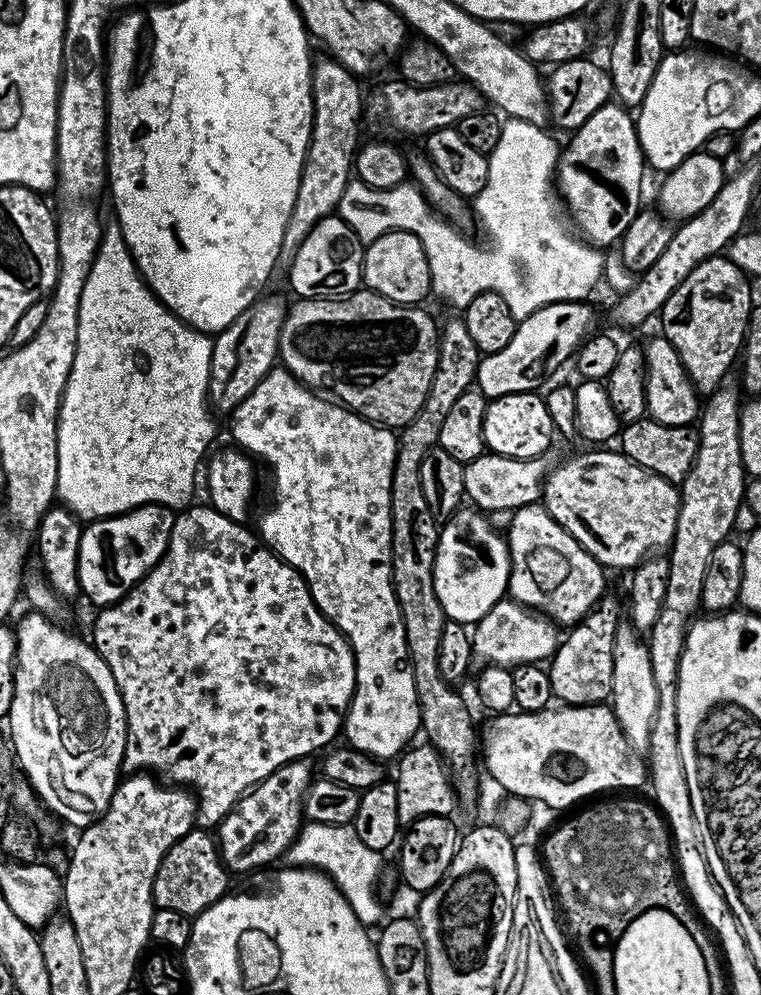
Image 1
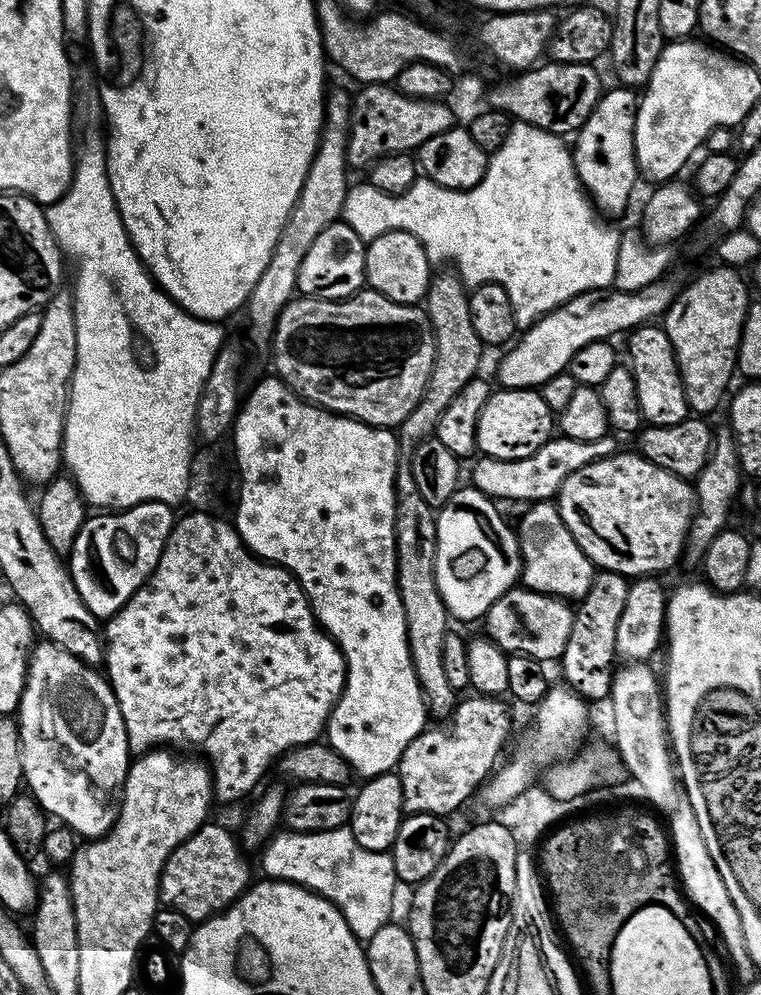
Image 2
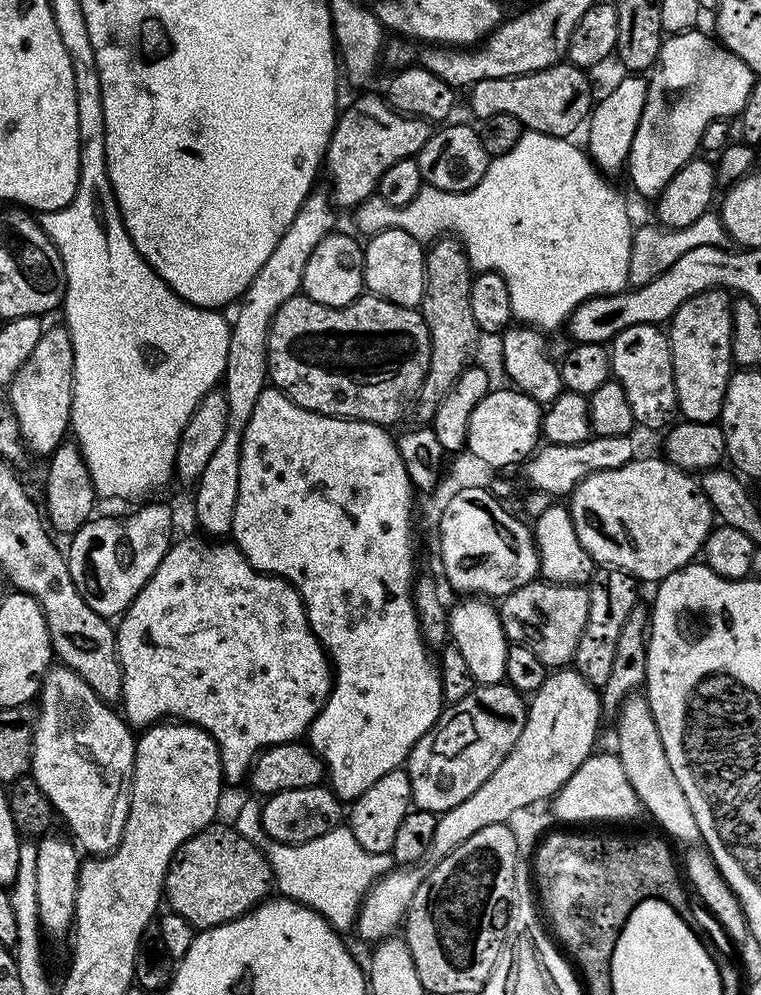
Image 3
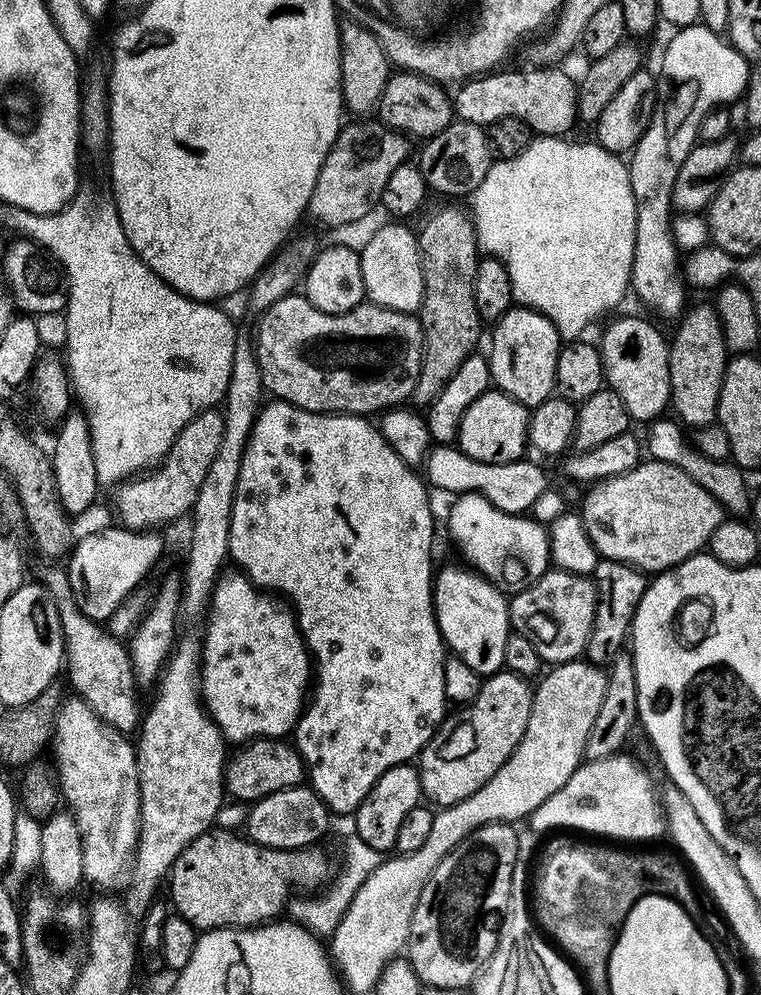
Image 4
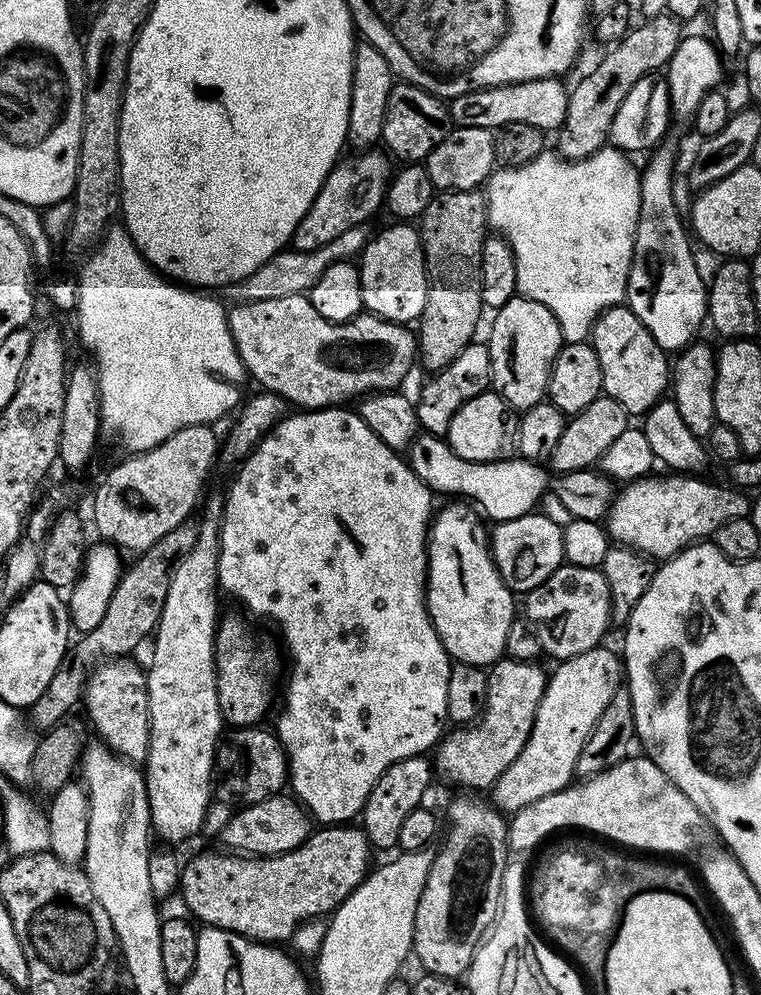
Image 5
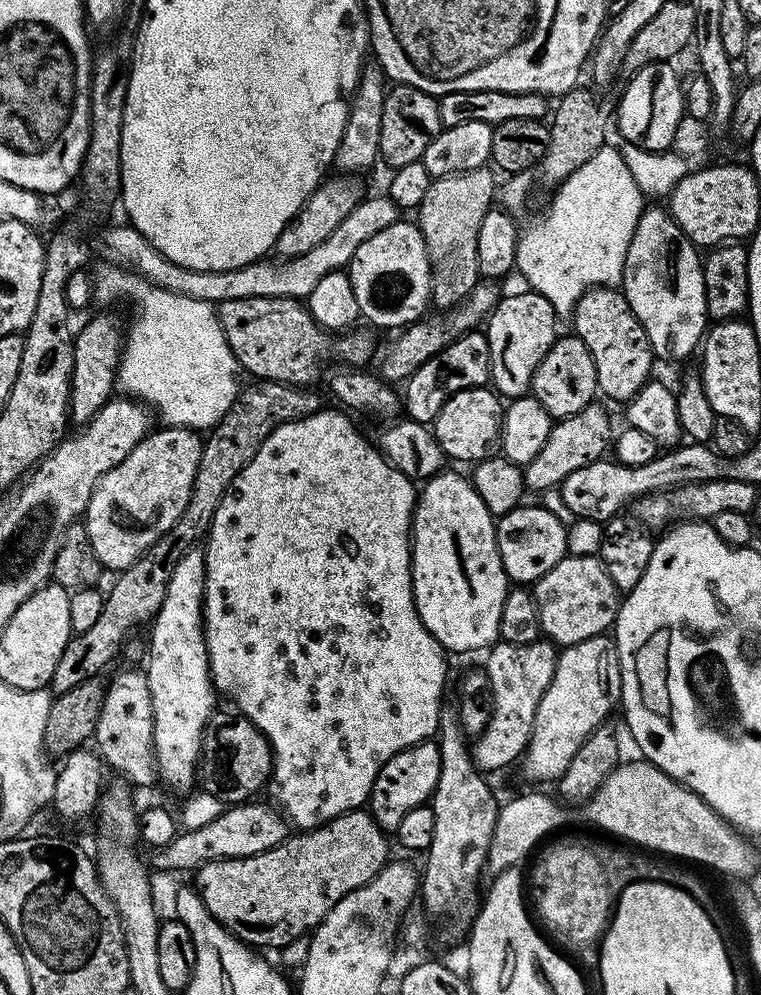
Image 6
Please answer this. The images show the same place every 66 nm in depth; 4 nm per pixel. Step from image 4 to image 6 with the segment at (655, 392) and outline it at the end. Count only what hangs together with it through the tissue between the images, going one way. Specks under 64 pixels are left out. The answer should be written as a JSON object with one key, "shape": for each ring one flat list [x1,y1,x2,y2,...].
{"shape":[[615,287,592,288,579,300,574,309,575,336,580,339,590,350,594,358,594,370,596,371,596,386,601,397,608,396,612,400,625,403,636,396,638,390,651,379,652,362,656,360,646,332,641,323,630,310,623,291]]}

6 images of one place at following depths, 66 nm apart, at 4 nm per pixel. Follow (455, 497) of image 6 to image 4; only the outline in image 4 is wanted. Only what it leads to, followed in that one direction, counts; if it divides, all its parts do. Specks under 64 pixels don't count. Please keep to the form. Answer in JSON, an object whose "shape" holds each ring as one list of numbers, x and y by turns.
{"shape":[[457,564,435,573,436,625,440,627,445,645,460,655,470,670,474,670,481,678,487,678,504,668,504,651,510,635,508,600,501,589,479,572]]}

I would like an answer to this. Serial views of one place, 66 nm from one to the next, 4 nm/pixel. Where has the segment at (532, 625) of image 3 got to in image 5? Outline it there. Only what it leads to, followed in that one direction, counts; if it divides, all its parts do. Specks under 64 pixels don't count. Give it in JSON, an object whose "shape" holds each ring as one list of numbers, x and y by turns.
{"shape":[[567,562,555,568,548,578,531,592,523,597,524,616,528,629,534,634,534,638,540,644,541,653,556,656,557,661,569,660,587,648,595,648,601,643,600,640,608,632,608,624,612,619,612,595,599,567,578,566]]}

